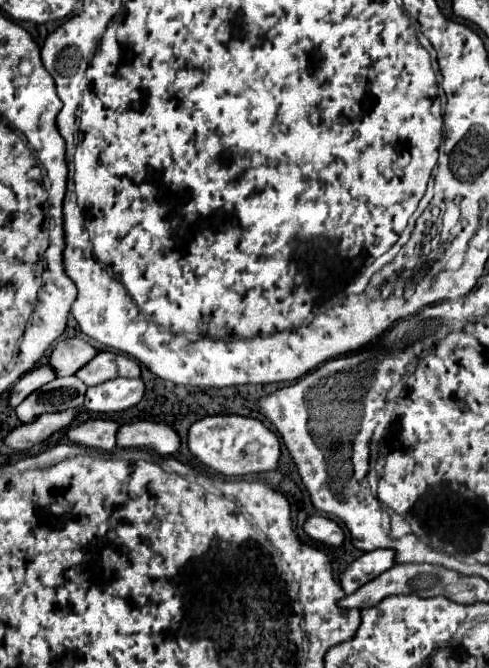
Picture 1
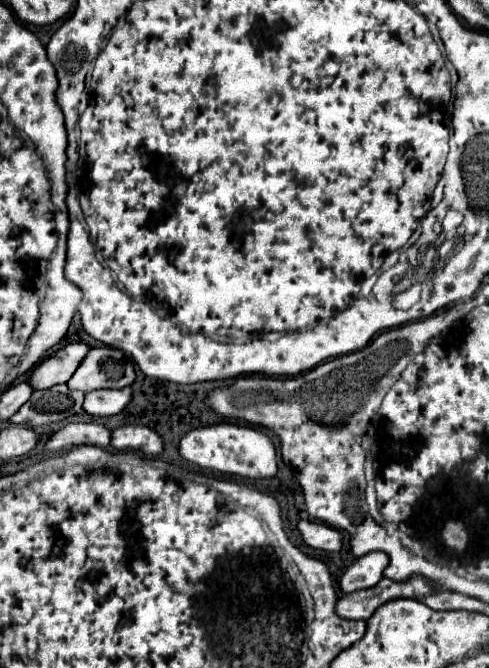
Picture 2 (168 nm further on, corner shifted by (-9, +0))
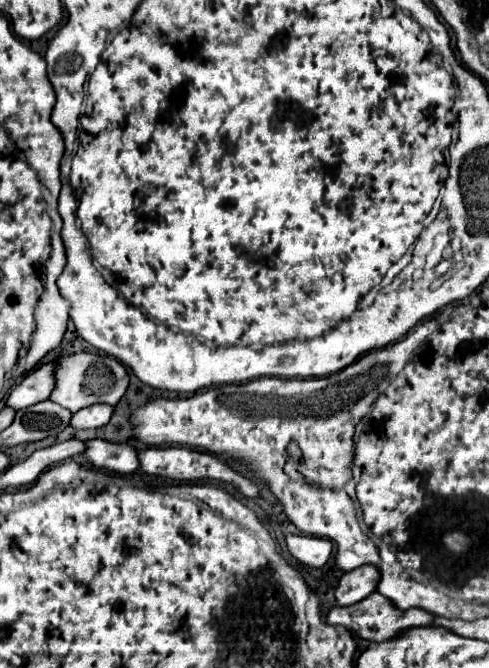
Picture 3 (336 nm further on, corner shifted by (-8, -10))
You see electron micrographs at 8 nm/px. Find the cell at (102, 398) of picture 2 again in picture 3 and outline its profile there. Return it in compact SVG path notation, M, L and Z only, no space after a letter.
M93 404L87 408L81 408L71 416L71 426L77 430L87 430L87 428L101 428L109 422L113 414L113 408L107 404Z

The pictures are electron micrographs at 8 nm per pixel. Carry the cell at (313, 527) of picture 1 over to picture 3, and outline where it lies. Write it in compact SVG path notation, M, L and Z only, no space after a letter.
M289 534L285 536L289 554L311 568L321 568L331 558L331 542L317 536L303 536L303 534Z

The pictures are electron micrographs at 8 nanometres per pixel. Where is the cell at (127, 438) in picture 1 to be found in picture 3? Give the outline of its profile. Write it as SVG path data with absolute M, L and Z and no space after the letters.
M87 440L85 460L97 468L113 474L131 474L139 468L137 450L127 444L113 444L107 440Z

